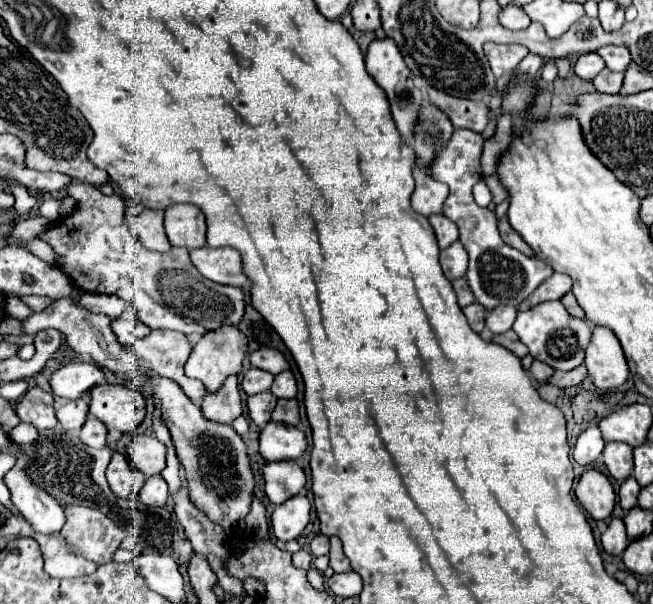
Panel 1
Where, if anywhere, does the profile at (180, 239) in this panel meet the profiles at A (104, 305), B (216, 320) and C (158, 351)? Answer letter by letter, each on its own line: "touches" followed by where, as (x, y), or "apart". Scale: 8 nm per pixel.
A: apart
B: touches (180, 247)
C: apart

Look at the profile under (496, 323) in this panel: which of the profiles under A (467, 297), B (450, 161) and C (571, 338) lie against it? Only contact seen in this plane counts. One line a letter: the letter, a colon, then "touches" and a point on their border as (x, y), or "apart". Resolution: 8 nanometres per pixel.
A: apart
B: touches (502, 305)
C: touches (514, 320)

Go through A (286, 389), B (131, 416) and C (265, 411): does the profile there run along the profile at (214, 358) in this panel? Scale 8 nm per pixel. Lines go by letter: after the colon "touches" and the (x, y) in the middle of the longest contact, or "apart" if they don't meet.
A: apart
B: apart
C: apart

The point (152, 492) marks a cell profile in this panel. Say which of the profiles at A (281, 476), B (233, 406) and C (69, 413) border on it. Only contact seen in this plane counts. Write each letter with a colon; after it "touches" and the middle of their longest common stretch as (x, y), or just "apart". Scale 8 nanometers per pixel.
A: apart
B: apart
C: apart

